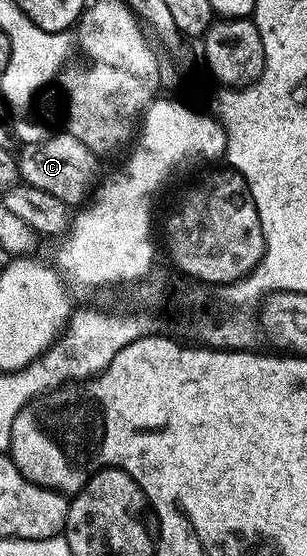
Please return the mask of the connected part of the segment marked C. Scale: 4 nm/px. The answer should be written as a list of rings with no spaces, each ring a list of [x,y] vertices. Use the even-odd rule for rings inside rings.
[[[60,131],[56,137],[47,135],[42,141],[28,141],[22,147],[24,149],[17,153],[18,180],[22,184],[37,187],[37,191],[49,191],[49,195],[57,195],[57,199],[61,199],[69,207],[78,206],[84,200],[83,185],[90,186],[96,180],[97,155],[89,147],[85,147],[81,139],[77,139],[72,133]]]

